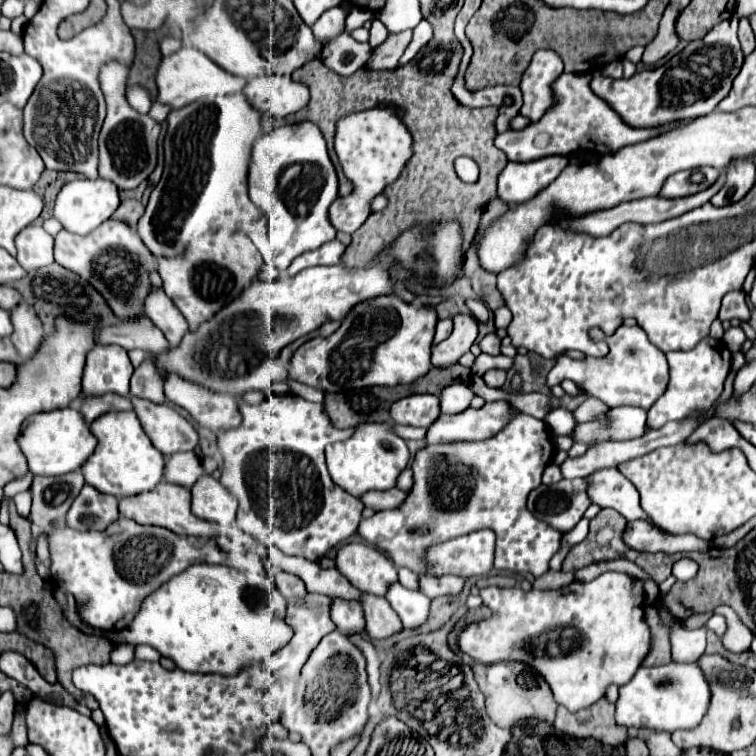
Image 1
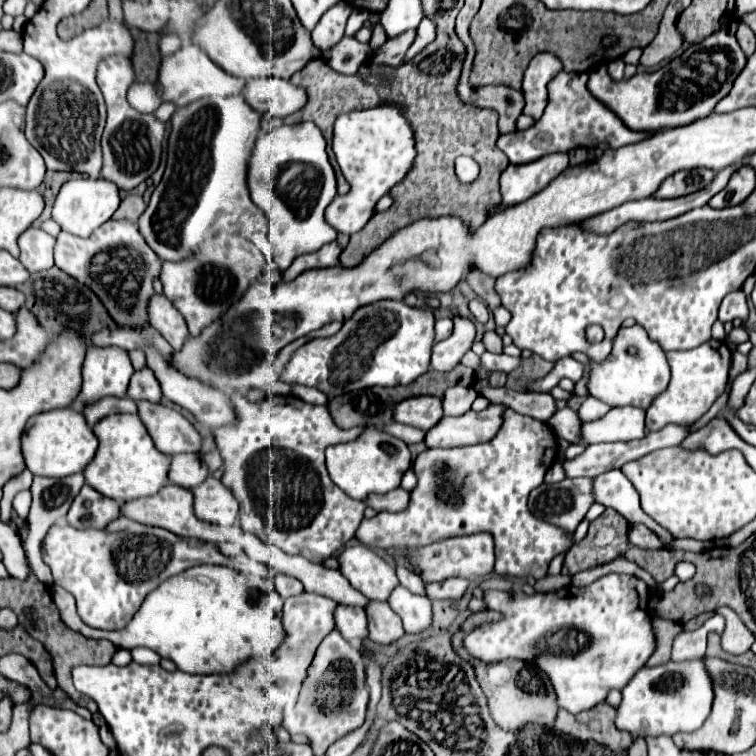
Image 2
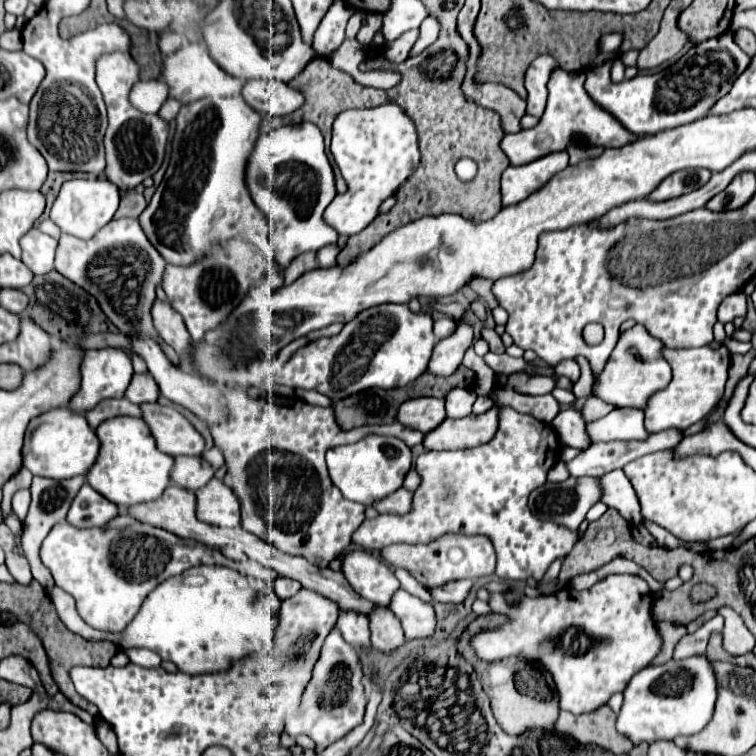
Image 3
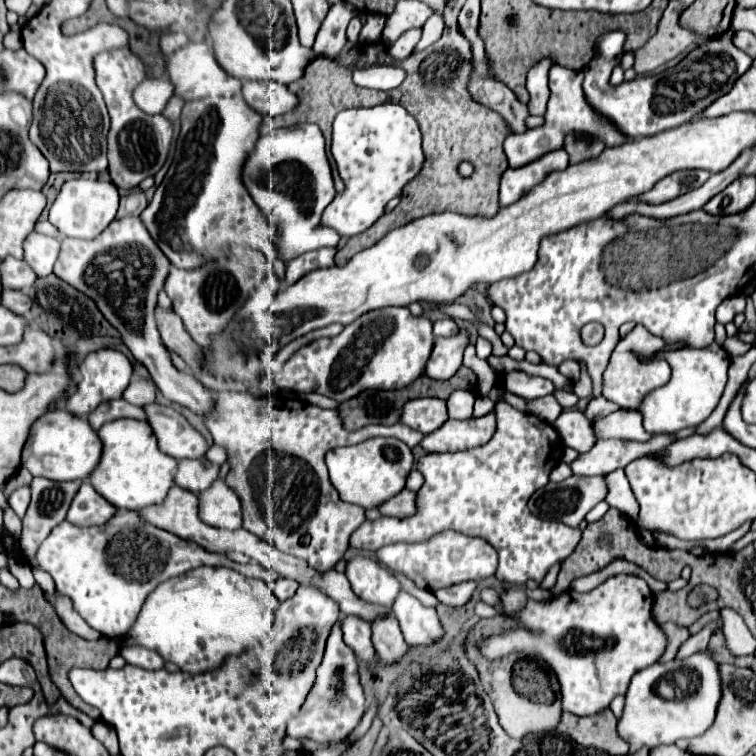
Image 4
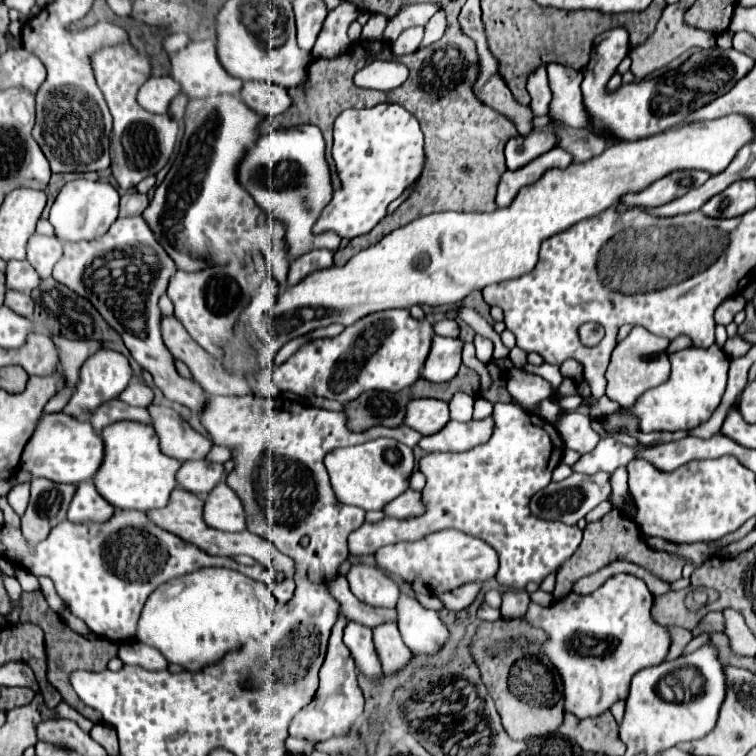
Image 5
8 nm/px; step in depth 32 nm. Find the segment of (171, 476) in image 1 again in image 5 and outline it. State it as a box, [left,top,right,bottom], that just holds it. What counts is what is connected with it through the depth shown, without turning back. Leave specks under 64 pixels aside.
[178,460,224,496]

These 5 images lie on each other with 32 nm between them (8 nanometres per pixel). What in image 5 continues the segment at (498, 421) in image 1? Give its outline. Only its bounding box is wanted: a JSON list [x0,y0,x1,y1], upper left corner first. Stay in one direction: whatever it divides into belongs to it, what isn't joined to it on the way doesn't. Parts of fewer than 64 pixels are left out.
[418,418,492,452]

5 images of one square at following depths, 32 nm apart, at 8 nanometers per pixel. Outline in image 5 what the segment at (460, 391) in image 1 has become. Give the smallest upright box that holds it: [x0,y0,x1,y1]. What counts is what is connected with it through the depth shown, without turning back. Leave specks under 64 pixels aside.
[450,394,474,422]

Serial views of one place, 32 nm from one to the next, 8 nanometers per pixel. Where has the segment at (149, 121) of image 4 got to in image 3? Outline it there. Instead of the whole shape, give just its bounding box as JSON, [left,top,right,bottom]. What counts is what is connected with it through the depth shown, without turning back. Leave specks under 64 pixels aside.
[96,52,170,190]

